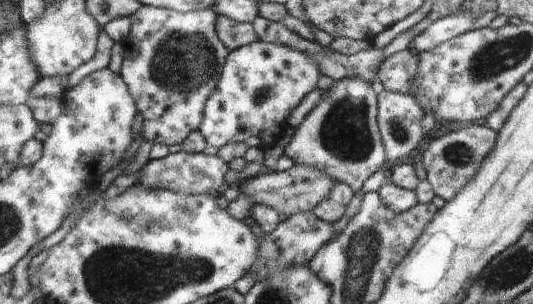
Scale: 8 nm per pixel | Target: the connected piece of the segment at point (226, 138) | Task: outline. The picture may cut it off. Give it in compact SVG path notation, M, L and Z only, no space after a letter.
M256 40L229 51L218 84L206 101L199 128L200 134L206 139L207 144L214 148L222 148L230 143L246 143L248 148L262 148L260 138L264 138L264 142L274 142L274 136L278 136L286 127L287 118L292 110L302 102L306 94L317 88L316 82L321 75L324 75L321 66L312 55L292 47Z

